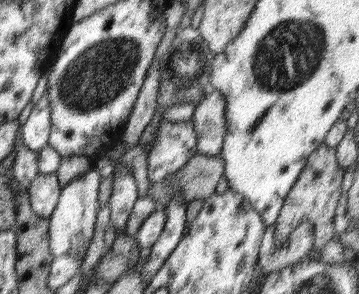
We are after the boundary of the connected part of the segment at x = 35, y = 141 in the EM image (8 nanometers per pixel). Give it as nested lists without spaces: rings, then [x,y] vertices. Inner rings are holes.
[[[47,90],[31,111],[27,122],[21,126],[21,141],[29,150],[38,153],[48,144],[51,132],[51,109]]]

